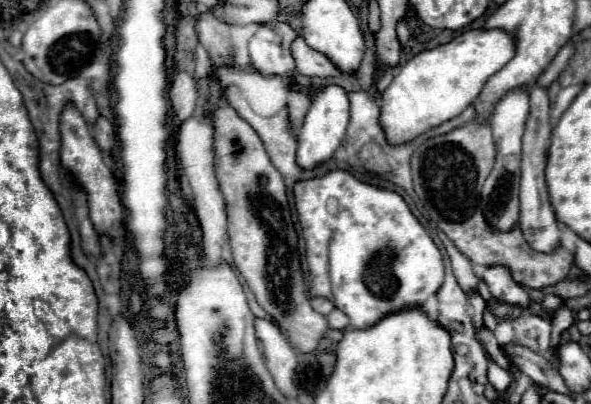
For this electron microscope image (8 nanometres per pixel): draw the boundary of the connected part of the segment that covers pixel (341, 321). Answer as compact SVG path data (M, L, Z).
M333 309L329 315L327 315L327 321L329 321L329 327L331 329L345 329L349 325L349 319L343 311L339 309Z

